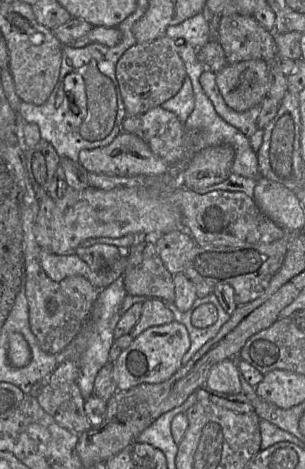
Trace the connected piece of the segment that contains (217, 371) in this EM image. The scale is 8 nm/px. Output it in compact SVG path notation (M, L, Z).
M237 358L224 360L212 367L203 388L211 393L242 393Z

